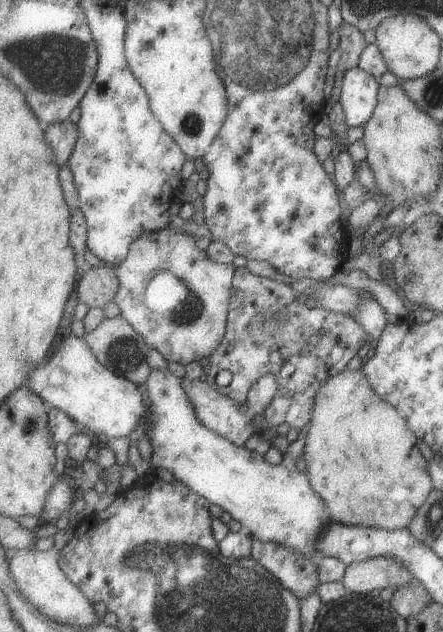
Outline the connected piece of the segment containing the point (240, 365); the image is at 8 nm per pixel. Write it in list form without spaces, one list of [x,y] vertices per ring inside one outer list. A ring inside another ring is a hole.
[[[237,267],[233,281],[232,307],[229,308],[228,331],[225,340],[217,348],[215,354],[210,356],[210,364],[206,381],[221,392],[241,402],[247,402],[248,394],[252,386],[261,380],[263,376],[274,374],[277,377],[280,390],[277,391],[276,399],[269,408],[257,416],[257,428],[262,433],[269,428],[271,431],[276,426],[288,424],[290,428],[303,428],[310,424],[313,416],[313,408],[317,404],[317,392],[321,390],[335,376],[347,368],[347,364],[359,354],[365,342],[370,342],[371,336],[361,322],[348,314],[316,306],[307,308],[307,304],[297,302],[300,285],[284,284],[281,280],[271,280],[253,274],[247,268]],[[221,370],[229,370],[232,373],[232,381],[227,386],[219,386],[215,382],[217,374]]]

